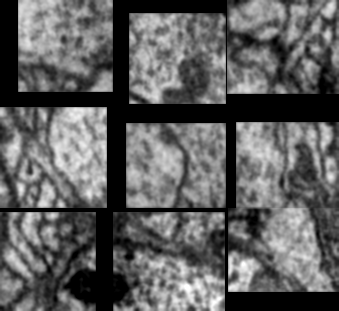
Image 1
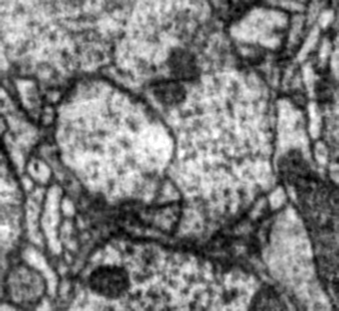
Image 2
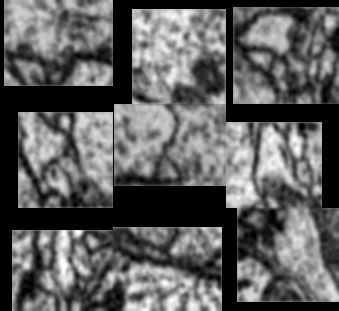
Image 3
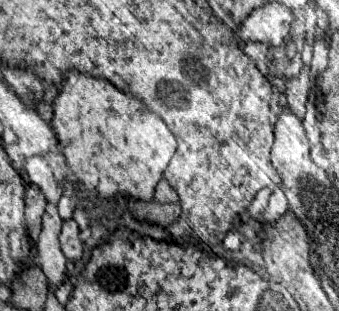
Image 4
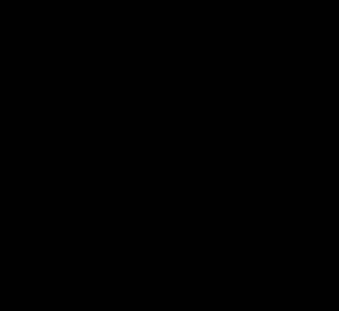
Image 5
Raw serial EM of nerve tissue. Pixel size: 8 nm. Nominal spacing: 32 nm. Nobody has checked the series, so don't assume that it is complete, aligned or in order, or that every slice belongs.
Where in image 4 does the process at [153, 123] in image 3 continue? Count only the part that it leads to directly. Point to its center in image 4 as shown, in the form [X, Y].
[117, 148]

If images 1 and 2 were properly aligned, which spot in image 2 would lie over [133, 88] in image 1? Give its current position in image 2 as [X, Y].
[117, 75]

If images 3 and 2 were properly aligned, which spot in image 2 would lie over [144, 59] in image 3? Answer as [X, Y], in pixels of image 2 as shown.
[126, 51]

